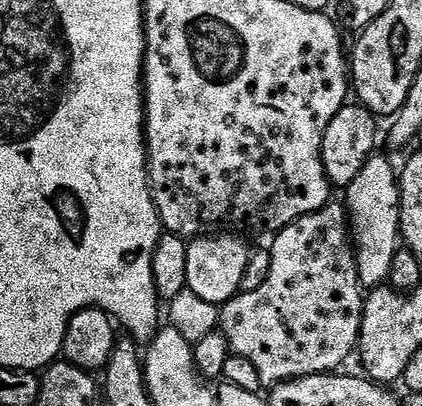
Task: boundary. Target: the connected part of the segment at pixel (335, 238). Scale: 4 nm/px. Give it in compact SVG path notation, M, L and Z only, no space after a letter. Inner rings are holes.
M327 203L323 209L315 213L304 215L296 219L288 227L284 227L273 238L274 245L269 246L272 267L268 271L268 279L264 279L263 285L256 287L256 291L247 293L239 292L238 296L233 297L231 301L226 302L220 309L220 332L226 337L226 342L230 345L230 352L233 356L248 359L252 367L260 375L263 386L273 387L282 384L283 381L295 381L297 377L311 377L321 373L334 373L358 348L358 336L362 326L362 311L364 308L364 286L358 278L358 259L356 250L352 244L350 230L348 228L348 218L345 208L341 204Z

